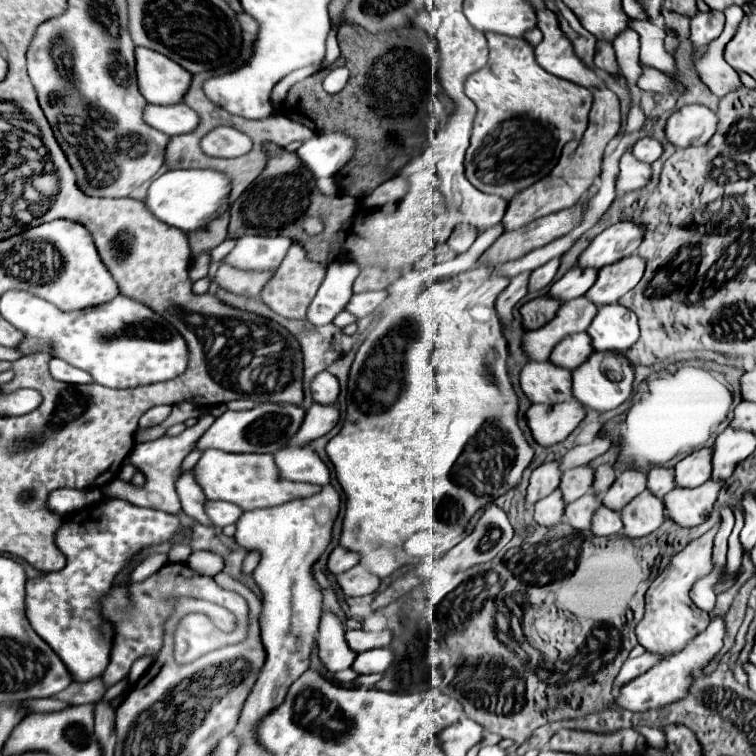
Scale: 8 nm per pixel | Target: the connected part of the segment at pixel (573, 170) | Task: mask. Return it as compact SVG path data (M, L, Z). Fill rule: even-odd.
M608 88L594 90L594 104L590 110L590 122L588 122L584 136L580 140L572 140L564 146L558 164L546 178L542 178L542 182L536 182L534 186L530 186L530 190L524 190L522 194L518 194L518 198L514 198L514 202L508 204L506 218L502 220L506 224L506 230L526 226L536 218L542 218L552 212L574 206L584 196L584 192L594 184L594 180L600 176L604 148L620 130L620 120L622 120L622 116L620 116L618 96L614 92L610 92Z

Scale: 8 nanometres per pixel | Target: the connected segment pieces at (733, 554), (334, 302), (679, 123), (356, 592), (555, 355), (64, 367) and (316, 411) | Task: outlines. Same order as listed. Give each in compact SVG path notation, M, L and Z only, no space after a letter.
M736 510L734 516L736 516L736 524L734 524L734 530L732 530L730 540L728 540L728 564L726 564L726 574L730 574L730 578L738 572L738 568L742 564L742 548L738 542L738 534L744 526L744 516L740 510Z
M332 262L306 318L316 326L330 324L336 314L346 308L346 302L350 302L354 276L358 276L358 266L354 262Z
M684 106L676 110L666 124L666 138L678 146L702 146L706 144L718 126L718 118L706 106Z
M358 564L348 572L342 572L336 576L340 588L346 596L368 596L374 594L380 586L380 578L374 576L366 566Z
M578 332L562 338L562 342L554 346L550 360L558 362L560 366L566 366L568 370L574 370L582 362L586 362L590 352L592 352L592 338L586 332Z
M60 358L50 360L50 374L54 380L68 382L68 384L90 384L92 382L88 372L82 372L82 370L70 366L68 362L62 362Z
M312 404L312 408L306 412L306 418L300 426L300 430L292 436L292 440L286 446L306 446L312 440L328 434L336 424L338 424L338 408L336 406L316 406Z

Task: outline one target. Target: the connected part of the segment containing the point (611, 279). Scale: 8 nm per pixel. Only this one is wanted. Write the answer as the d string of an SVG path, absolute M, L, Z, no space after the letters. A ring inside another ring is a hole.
M632 254L614 264L608 264L598 270L598 280L588 290L586 296L594 300L594 304L598 306L614 304L640 282L640 278L644 276L644 270L646 270L646 260L638 254Z

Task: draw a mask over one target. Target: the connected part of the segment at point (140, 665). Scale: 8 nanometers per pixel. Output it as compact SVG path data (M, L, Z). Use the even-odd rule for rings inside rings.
M138 658L134 664L132 664L132 668L130 668L130 676L128 676L128 680L130 680L130 684L134 684L142 674L144 674L144 670L150 666L150 662L152 662L152 658Z

